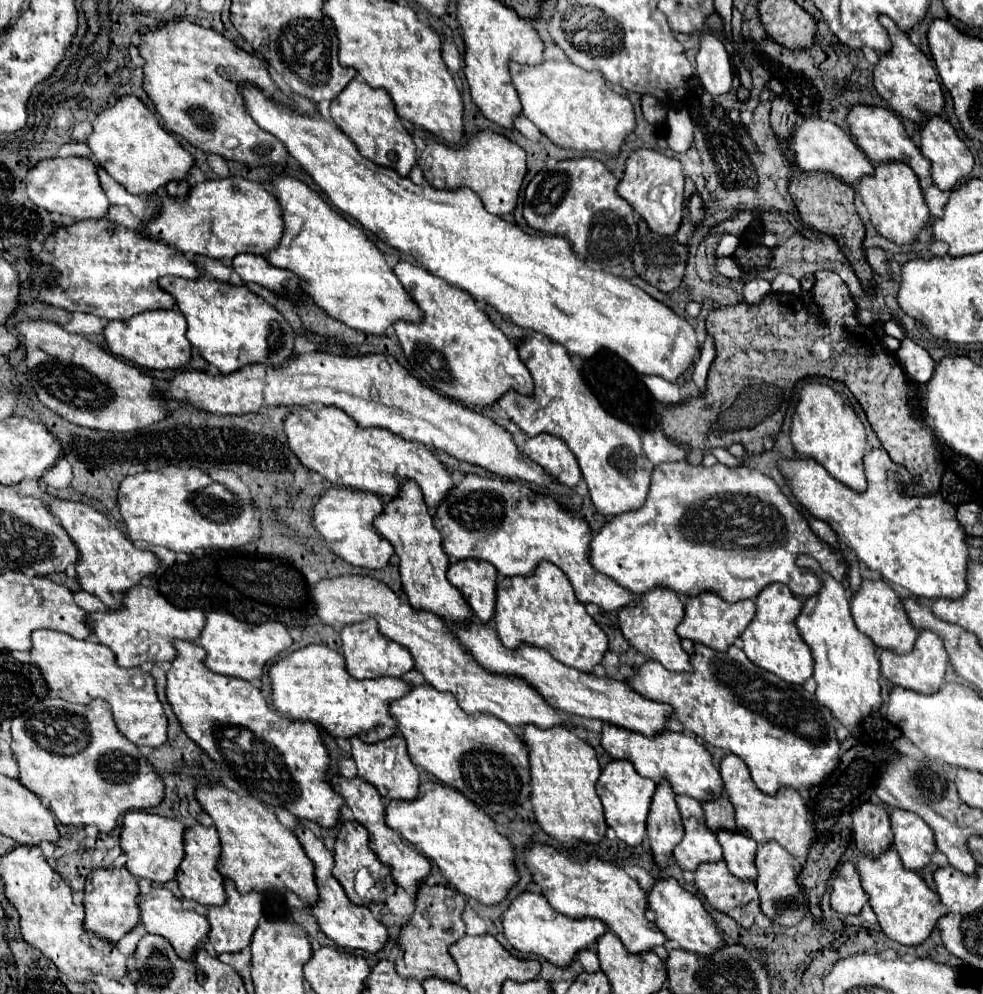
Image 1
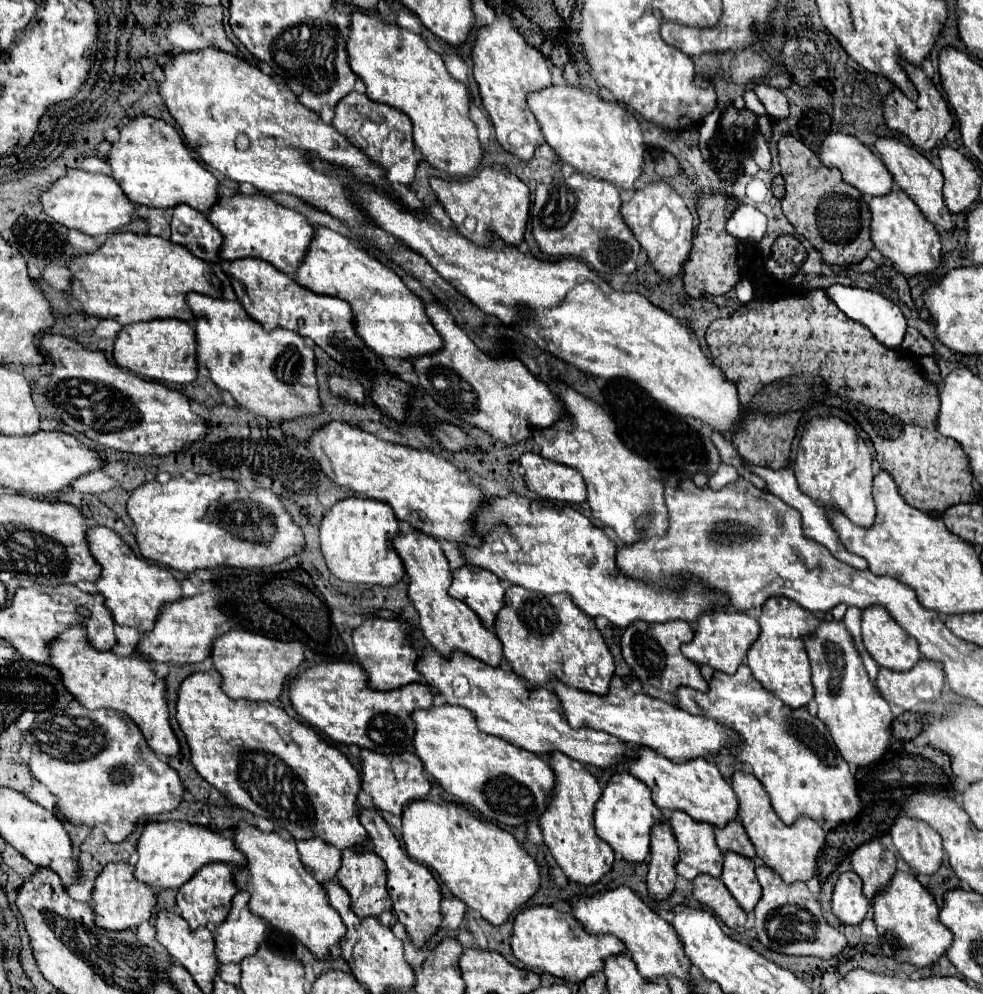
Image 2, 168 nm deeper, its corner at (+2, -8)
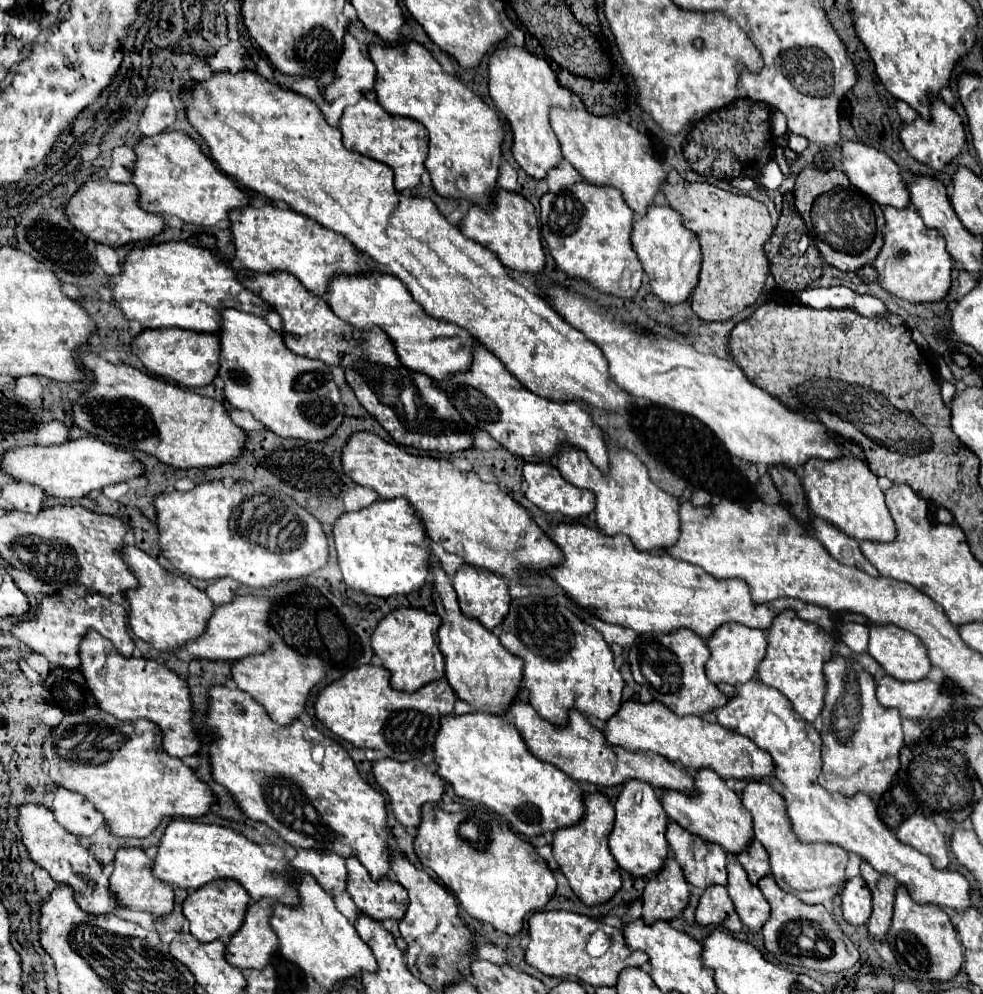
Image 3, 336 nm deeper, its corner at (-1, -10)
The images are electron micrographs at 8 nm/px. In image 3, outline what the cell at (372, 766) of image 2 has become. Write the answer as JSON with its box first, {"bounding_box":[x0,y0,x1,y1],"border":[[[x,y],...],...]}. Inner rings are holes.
{"bounding_box":[372,758,444,826],"border":[[[380,758],[380,760],[374,760],[372,774],[376,778],[376,784],[386,792],[392,814],[404,826],[418,826],[420,824],[420,806],[426,802],[434,802],[434,804],[440,802],[442,792],[444,792],[442,778],[430,766],[416,762],[416,760],[399,762],[392,758]]]}

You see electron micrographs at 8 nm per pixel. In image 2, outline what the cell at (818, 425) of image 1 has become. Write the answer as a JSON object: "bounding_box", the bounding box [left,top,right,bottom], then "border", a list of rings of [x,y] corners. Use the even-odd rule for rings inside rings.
{"bounding_box":[793,416,875,528],"border":[[[835,416],[813,418],[801,436],[797,458],[793,464],[795,478],[801,492],[817,500],[825,508],[837,508],[853,524],[869,528],[875,520],[875,502],[873,502],[873,470],[871,470],[871,452],[865,442],[859,438],[857,430]]]}

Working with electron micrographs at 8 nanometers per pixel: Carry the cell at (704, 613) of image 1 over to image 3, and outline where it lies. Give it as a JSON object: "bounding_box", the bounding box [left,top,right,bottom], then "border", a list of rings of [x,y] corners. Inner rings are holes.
{"bounding_box":[706,624,766,684],"border":[[[724,624],[720,626],[712,638],[706,640],[708,644],[708,650],[710,650],[710,658],[706,662],[706,674],[708,674],[708,680],[718,684],[718,682],[726,682],[726,684],[742,684],[742,682],[748,682],[754,672],[756,672],[756,666],[760,664],[760,660],[764,658],[766,654],[766,634],[764,630],[758,630],[758,628],[746,628],[742,624]]]}

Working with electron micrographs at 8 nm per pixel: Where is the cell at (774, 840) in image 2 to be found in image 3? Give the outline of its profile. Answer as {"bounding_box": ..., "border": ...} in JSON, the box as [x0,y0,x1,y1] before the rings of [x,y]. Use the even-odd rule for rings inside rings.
{"bounding_box":[742,780,848,904],"border":[[[760,780],[746,782],[746,788],[742,792],[742,802],[746,810],[752,814],[754,836],[768,850],[772,876],[782,886],[782,890],[798,896],[806,904],[830,904],[836,892],[846,882],[844,868],[848,862],[848,852],[832,844],[800,842],[792,832],[790,820],[786,816],[784,800],[768,782],[760,782]]]}

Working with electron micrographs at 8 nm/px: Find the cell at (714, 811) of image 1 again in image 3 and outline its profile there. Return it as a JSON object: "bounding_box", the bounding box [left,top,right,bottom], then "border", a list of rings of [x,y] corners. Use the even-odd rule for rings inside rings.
{"bounding_box":[734,844,770,882],"border":[[[750,844],[746,846],[746,850],[742,850],[740,854],[734,854],[734,858],[744,866],[744,870],[748,872],[750,882],[758,882],[762,876],[770,874],[770,864],[768,864],[768,854],[764,850],[764,846],[758,844]]]}

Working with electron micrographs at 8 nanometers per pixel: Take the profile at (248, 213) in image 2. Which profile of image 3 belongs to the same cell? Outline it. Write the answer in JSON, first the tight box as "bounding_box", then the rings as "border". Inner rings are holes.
{"bounding_box":[228,204,370,296],"border":[[[264,204],[262,208],[236,208],[228,216],[232,244],[236,248],[234,256],[240,266],[254,272],[290,272],[316,296],[326,294],[328,282],[334,274],[354,274],[370,270],[368,264],[358,258],[356,248],[344,236],[316,224],[312,218],[300,212]]]}

